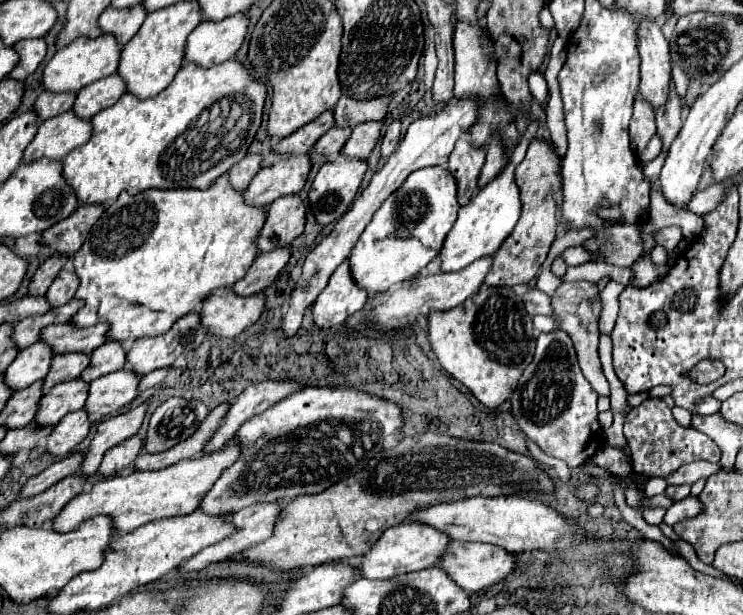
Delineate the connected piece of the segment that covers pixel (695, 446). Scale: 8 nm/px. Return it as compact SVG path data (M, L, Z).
M647 399L639 407L633 407L633 411L625 417L625 437L631 447L633 457L633 469L647 477L667 477L673 471L677 471L683 463L691 461L711 461L717 463L721 457L719 447L703 433L695 431L693 427L685 429L681 427L673 415L671 409L665 405L663 399Z

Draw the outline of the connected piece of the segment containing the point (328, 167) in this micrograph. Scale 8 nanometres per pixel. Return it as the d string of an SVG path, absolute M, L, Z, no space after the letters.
M337 155L337 159L333 161L327 161L313 185L311 185L311 191L309 191L309 203L313 207L313 213L315 213L315 219L321 223L321 225L329 225L337 219L343 217L343 213L349 209L349 205L353 203L355 195L357 195L357 189L363 181L363 175L367 171L367 161L365 159L357 159L357 157L347 157L347 155Z

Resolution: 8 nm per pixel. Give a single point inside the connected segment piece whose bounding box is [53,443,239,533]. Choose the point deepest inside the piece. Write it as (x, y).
(131, 500)

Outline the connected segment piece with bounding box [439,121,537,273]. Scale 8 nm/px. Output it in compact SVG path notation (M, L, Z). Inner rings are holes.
M533 121L529 125L527 133L525 133L525 135L529 135L529 139L521 137L519 144L511 151L512 153L508 157L507 167L493 181L489 181L469 201L469 205L465 205L465 207L459 209L459 217L457 217L451 233L447 235L447 241L443 243L443 249L439 253L439 257L441 257L441 271L443 273L447 273L447 271L459 271L459 269L467 267L469 263L473 263L473 261L477 261L481 257L493 255L501 247L501 243L505 241L505 237L517 225L519 215L521 215L521 201L519 201L519 191L517 191L517 185L515 185L514 172L517 165L525 158L531 137L533 137L535 131L537 131L537 123Z

